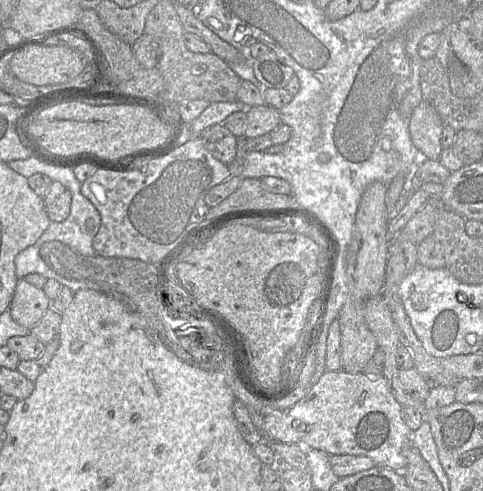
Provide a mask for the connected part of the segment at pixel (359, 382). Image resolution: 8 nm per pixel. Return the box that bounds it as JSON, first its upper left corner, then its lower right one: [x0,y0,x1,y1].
[287,370,412,472]

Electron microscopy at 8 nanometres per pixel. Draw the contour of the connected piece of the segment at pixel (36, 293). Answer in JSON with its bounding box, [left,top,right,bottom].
[9,278,51,330]

